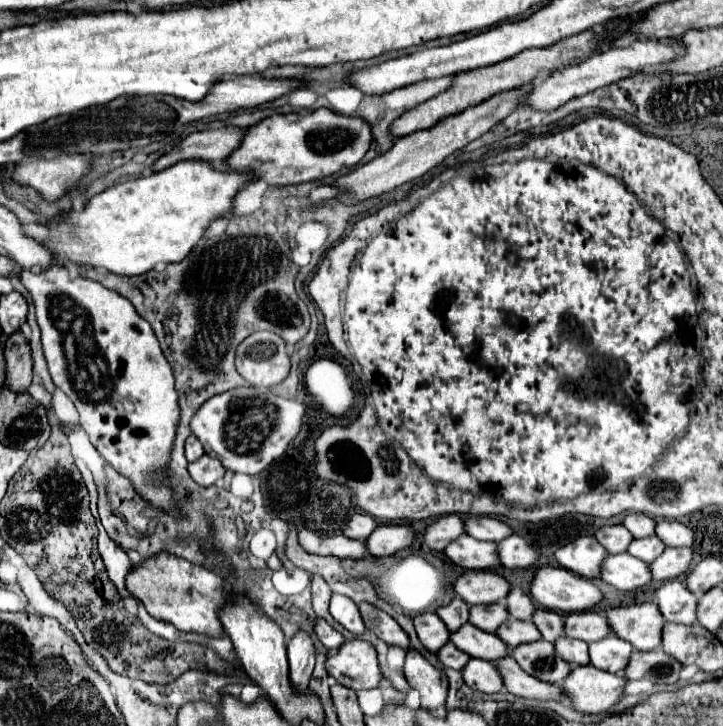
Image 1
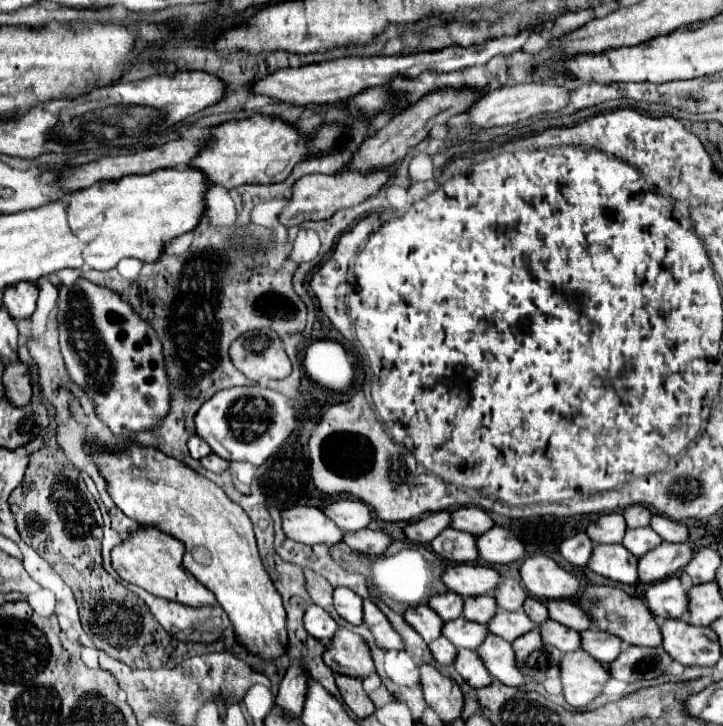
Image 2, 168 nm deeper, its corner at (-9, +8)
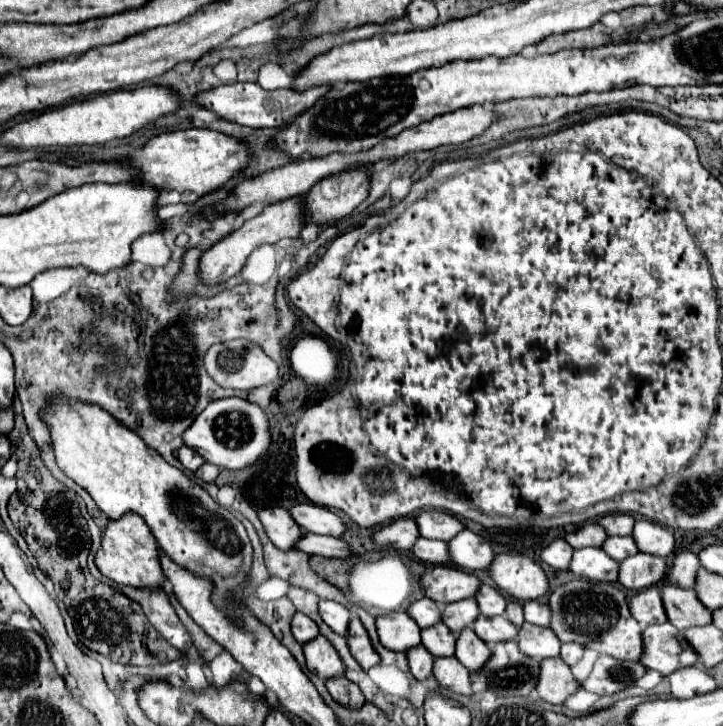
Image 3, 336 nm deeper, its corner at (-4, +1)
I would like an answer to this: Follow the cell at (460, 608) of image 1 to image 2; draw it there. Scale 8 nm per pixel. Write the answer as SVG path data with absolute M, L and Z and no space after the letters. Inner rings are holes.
M455 592L437 594L437 596L433 596L433 598L429 600L431 608L433 608L445 622L455 620L455 618L459 618L459 616L463 614L463 602L465 602L463 596L455 594Z

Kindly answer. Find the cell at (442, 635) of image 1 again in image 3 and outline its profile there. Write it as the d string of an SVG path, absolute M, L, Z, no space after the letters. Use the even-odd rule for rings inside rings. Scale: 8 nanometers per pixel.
M388 613L382 617L376 617L376 631L378 631L380 643L390 651L406 651L406 647L420 645L420 629L406 613Z

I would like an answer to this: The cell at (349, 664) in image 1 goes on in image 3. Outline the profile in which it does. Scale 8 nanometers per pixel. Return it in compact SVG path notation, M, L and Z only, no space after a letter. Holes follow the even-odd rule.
M318 635L310 643L304 643L302 651L304 651L306 665L308 665L310 673L318 675L322 681L326 681L330 677L338 677L344 673L342 661L338 659L338 653L334 651L334 647L330 645L330 641L326 637Z

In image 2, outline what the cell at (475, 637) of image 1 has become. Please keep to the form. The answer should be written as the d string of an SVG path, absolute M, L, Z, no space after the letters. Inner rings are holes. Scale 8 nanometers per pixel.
M465 618L445 622L445 626L443 626L443 636L447 636L457 648L477 650L489 634L491 632L485 624L471 622L471 620L465 620Z

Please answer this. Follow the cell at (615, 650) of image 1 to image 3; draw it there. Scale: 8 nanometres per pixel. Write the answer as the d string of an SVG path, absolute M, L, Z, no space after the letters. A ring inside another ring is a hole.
M564 643L562 649L560 649L560 657L570 667L582 657L582 653L584 653L584 647L578 647L578 643Z

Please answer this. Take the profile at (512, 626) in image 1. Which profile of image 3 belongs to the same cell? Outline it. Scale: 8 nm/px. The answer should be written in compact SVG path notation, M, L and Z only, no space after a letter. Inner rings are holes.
M478 615L478 619L472 623L474 633L486 643L486 645L494 645L500 641L508 641L514 639L514 635L518 633L518 629L504 617L486 617L486 615Z

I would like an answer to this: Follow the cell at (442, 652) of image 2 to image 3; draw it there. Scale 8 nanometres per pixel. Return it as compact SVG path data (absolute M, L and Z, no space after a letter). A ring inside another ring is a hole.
M410 647L406 651L406 659L408 659L408 667L410 667L410 673L414 675L416 681L422 681L426 677L432 675L432 663L434 663L434 657L422 647Z

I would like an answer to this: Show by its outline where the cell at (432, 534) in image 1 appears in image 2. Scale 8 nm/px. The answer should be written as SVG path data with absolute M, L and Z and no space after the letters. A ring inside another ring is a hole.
M443 510L443 512L427 514L417 522L411 522L405 528L405 534L409 540L417 544L429 544L435 536L439 536L439 532L443 532L449 526L451 526L451 512Z

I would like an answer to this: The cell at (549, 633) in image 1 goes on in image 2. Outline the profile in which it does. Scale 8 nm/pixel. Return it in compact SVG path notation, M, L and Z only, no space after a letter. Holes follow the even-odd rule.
M527 598L525 600L525 604L523 604L523 610L531 616L531 620L535 622L535 624L543 624L545 620L549 620L549 612L547 612L547 604L545 602L541 602L541 600L537 600L537 598Z

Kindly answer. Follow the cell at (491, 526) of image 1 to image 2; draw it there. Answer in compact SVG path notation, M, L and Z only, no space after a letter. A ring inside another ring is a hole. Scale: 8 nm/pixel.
M467 506L467 508L457 508L453 510L453 522L451 526L453 528L473 528L475 536L481 536L483 532L487 532L489 528L495 526L495 522L491 520L491 516L481 510L481 508L475 508L475 506ZM479 528L479 530L477 530Z

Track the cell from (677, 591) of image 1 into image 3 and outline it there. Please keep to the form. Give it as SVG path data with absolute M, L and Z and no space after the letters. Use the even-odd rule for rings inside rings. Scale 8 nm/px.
M648 587L640 593L636 593L630 599L630 613L640 625L654 625L654 623L666 623L666 611L662 607L662 597L658 587Z

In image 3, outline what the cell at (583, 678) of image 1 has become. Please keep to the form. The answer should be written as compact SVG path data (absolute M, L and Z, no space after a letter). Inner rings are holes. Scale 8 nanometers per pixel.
M550 657L540 661L540 677L536 683L536 691L546 703L564 703L564 699L570 697L576 689L578 681L574 679L570 667L562 663L562 659Z

